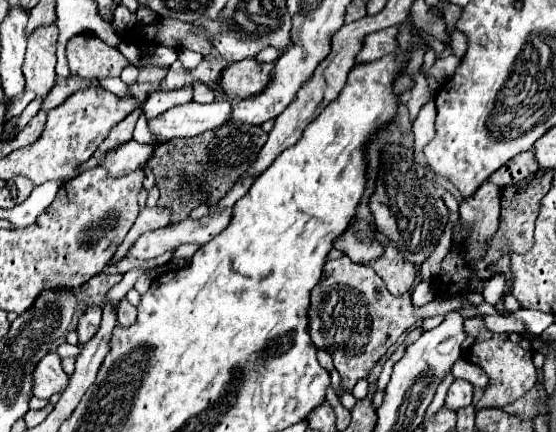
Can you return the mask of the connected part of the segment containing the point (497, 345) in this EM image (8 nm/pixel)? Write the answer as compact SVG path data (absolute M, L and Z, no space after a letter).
M471 317L465 319L463 329L469 337L473 337L473 345L471 345L471 363L479 365L491 379L491 399L481 399L479 407L503 407L507 403L517 401L519 397L523 397L523 393L527 393L529 389L533 389L537 377L535 377L535 365L533 365L533 347L531 343L523 337L523 335L493 335L485 329L485 323L481 317Z

